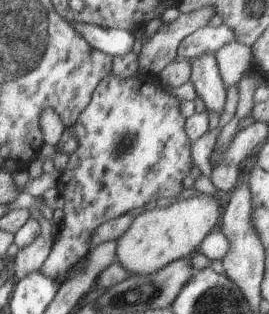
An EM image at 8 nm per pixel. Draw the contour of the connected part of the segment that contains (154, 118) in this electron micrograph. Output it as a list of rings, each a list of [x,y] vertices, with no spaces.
[[[108,73],[96,86],[88,107],[72,125],[70,136],[76,137],[78,148],[68,155],[68,164],[61,170],[58,191],[64,201],[64,218],[58,226],[60,235],[53,239],[50,255],[40,267],[42,275],[58,277],[64,282],[72,265],[76,265],[91,250],[92,235],[99,225],[129,214],[154,200],[184,195],[184,178],[190,175],[195,165],[190,153],[191,141],[185,132],[187,119],[180,113],[182,101],[158,85],[159,80],[138,73],[128,78]]]

